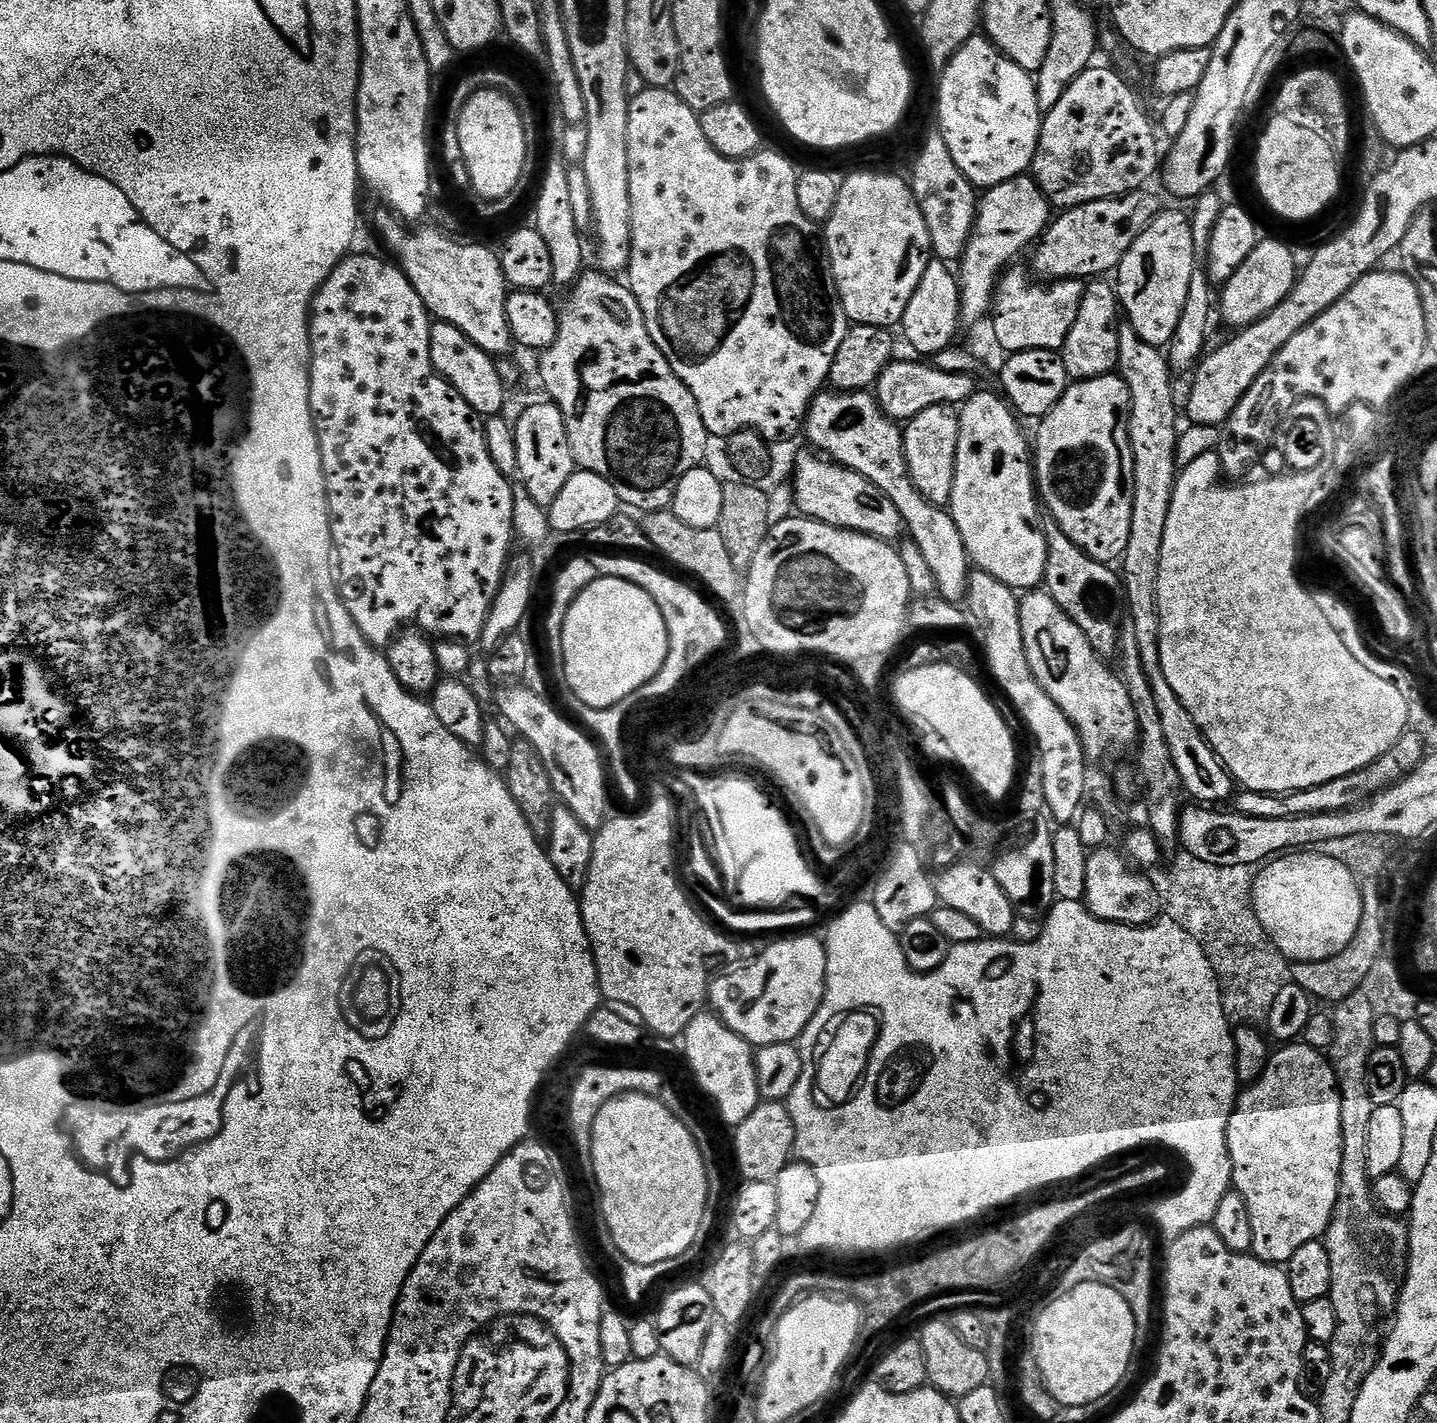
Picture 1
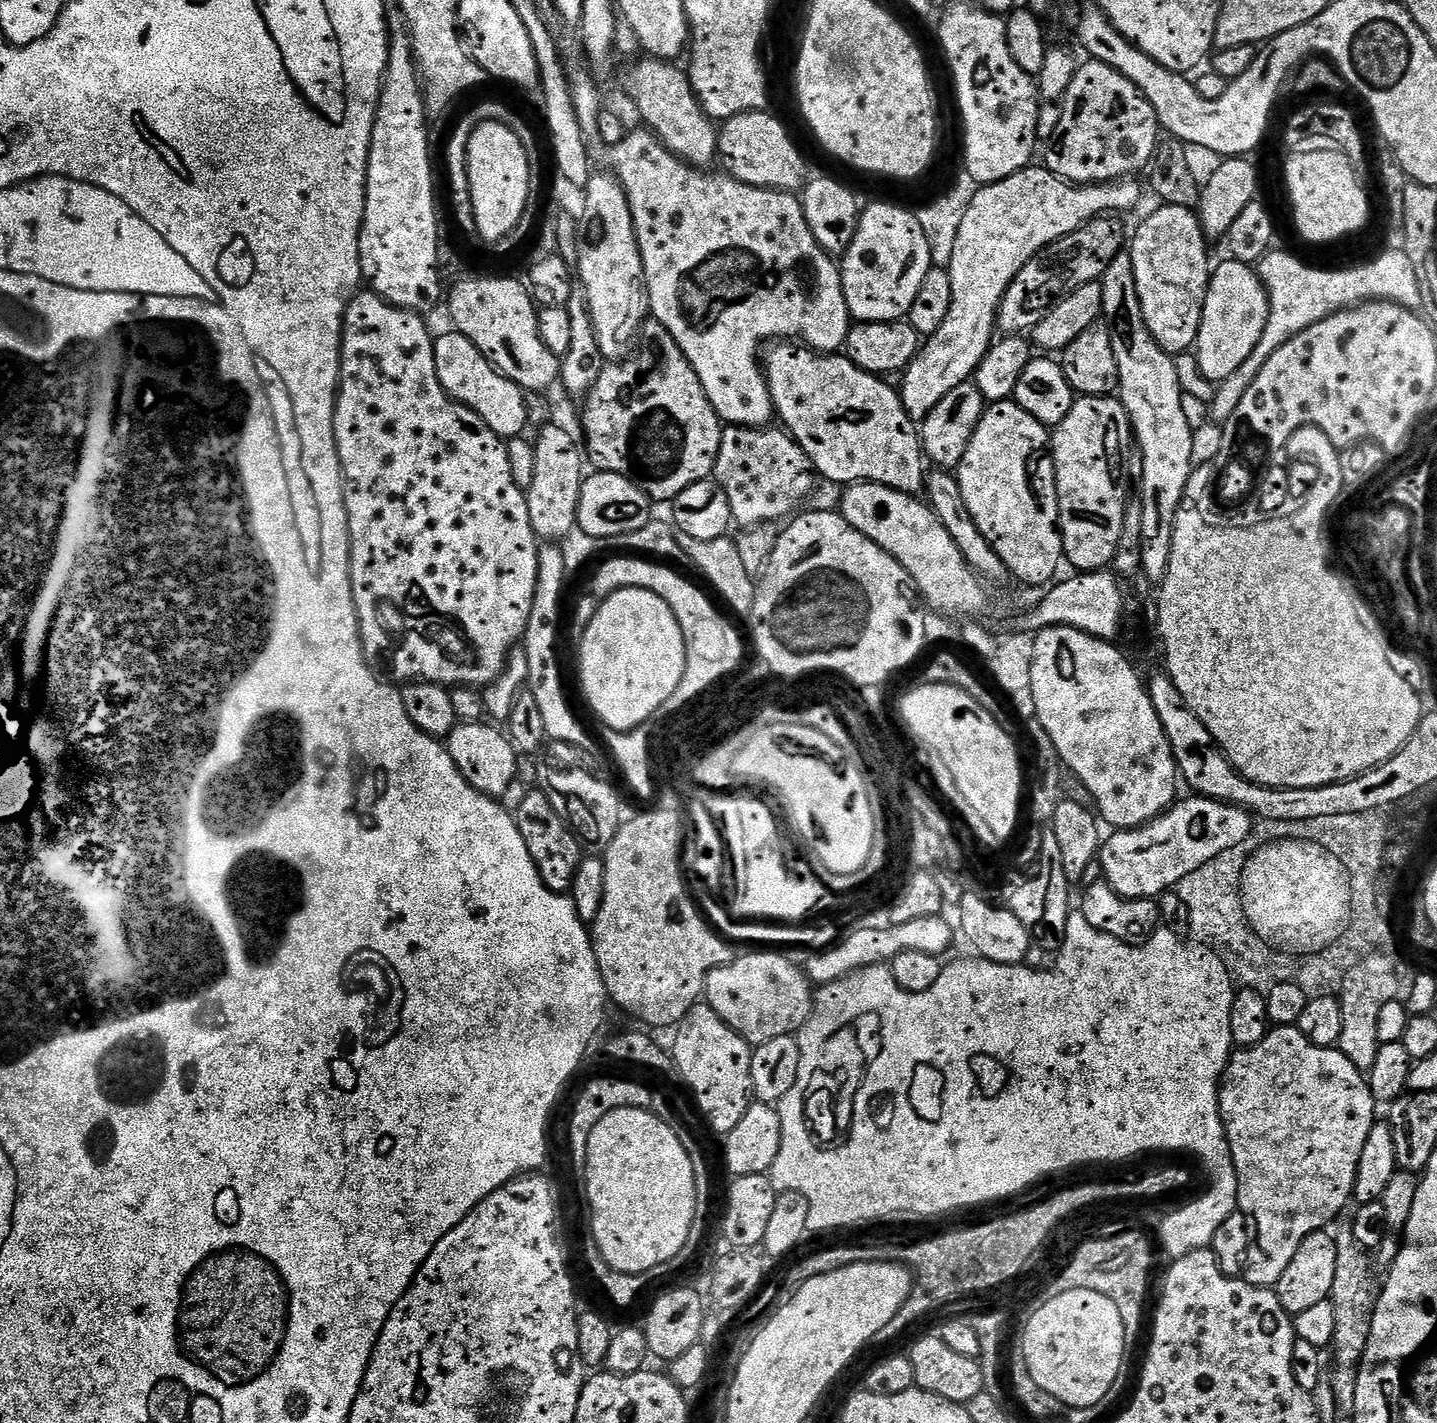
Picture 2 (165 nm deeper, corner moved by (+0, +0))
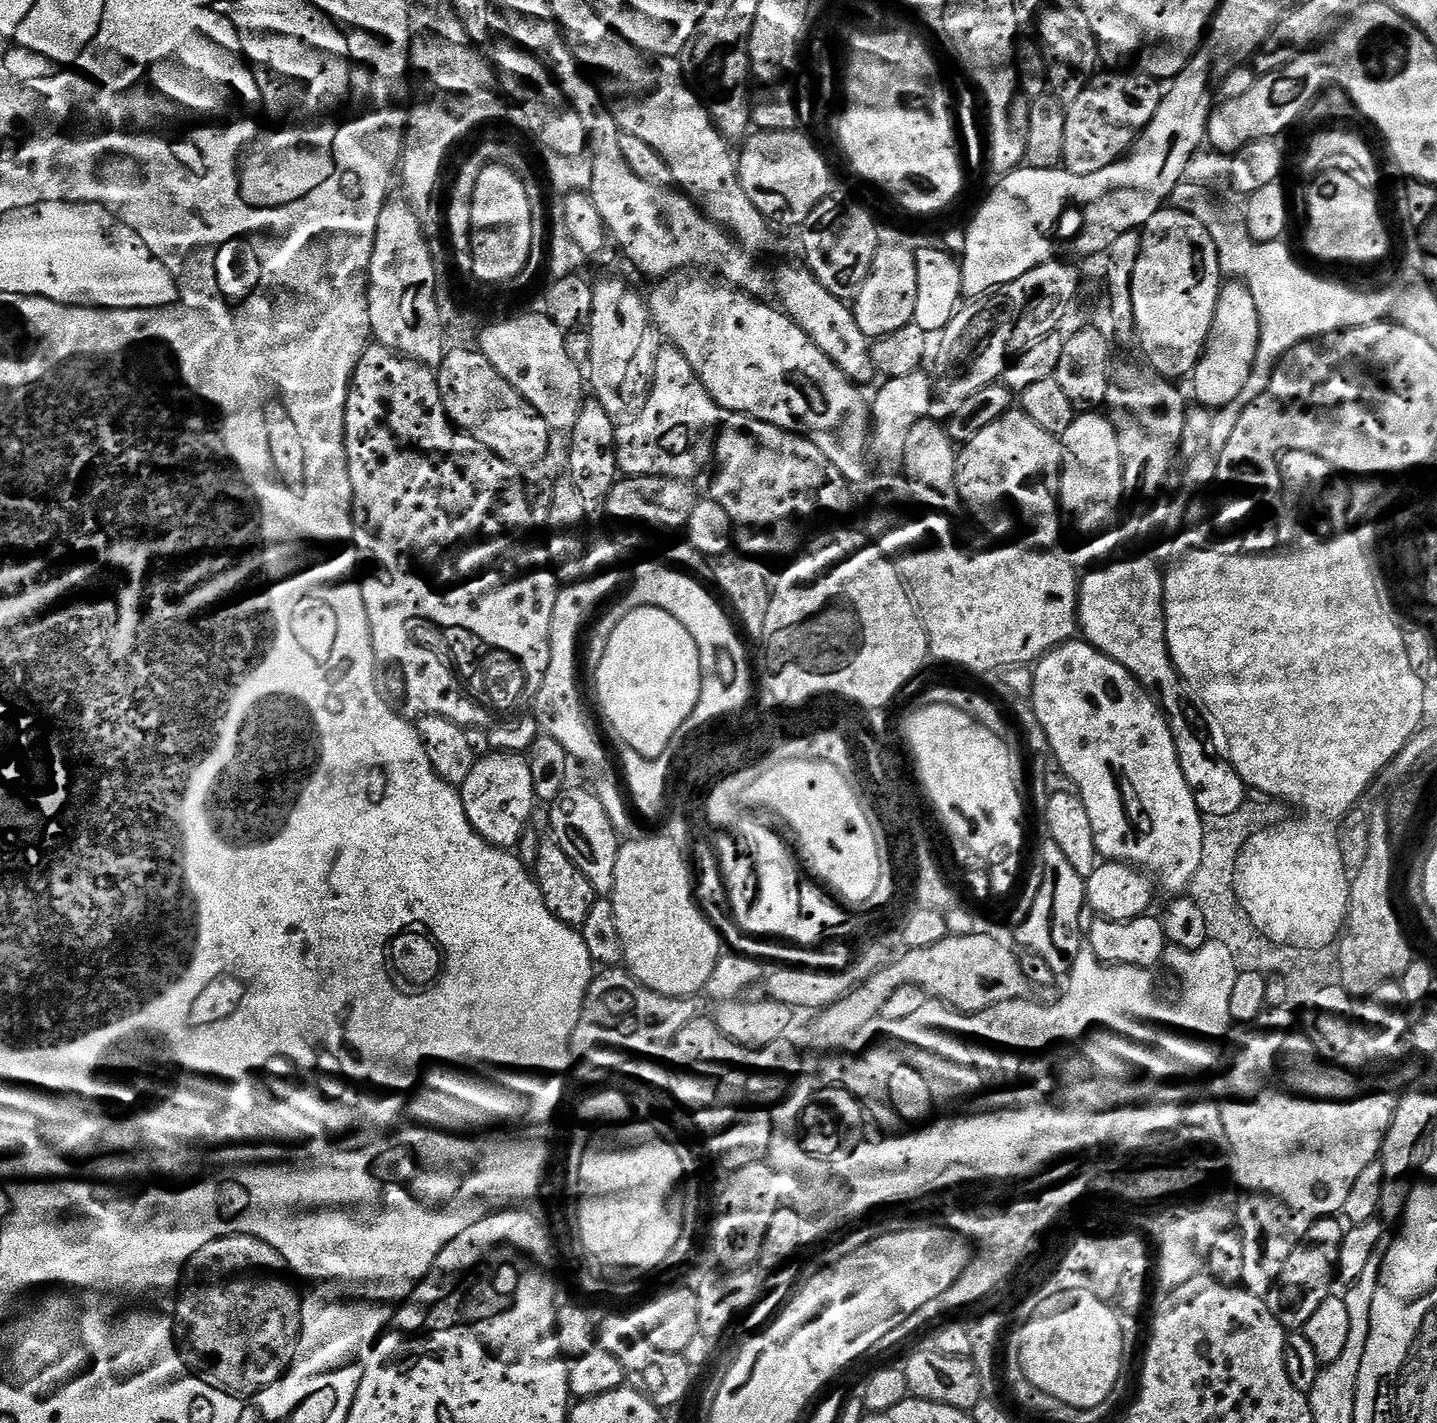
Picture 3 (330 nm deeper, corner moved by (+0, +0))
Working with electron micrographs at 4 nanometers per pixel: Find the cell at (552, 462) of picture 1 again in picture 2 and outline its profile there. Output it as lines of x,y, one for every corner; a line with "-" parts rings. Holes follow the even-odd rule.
551,422
538,433
534,450
534,482
530,482
526,490
530,526
534,526
537,537
544,542
564,542
577,531
578,498
586,475
581,445
578,440
576,445
575,438
557,424

